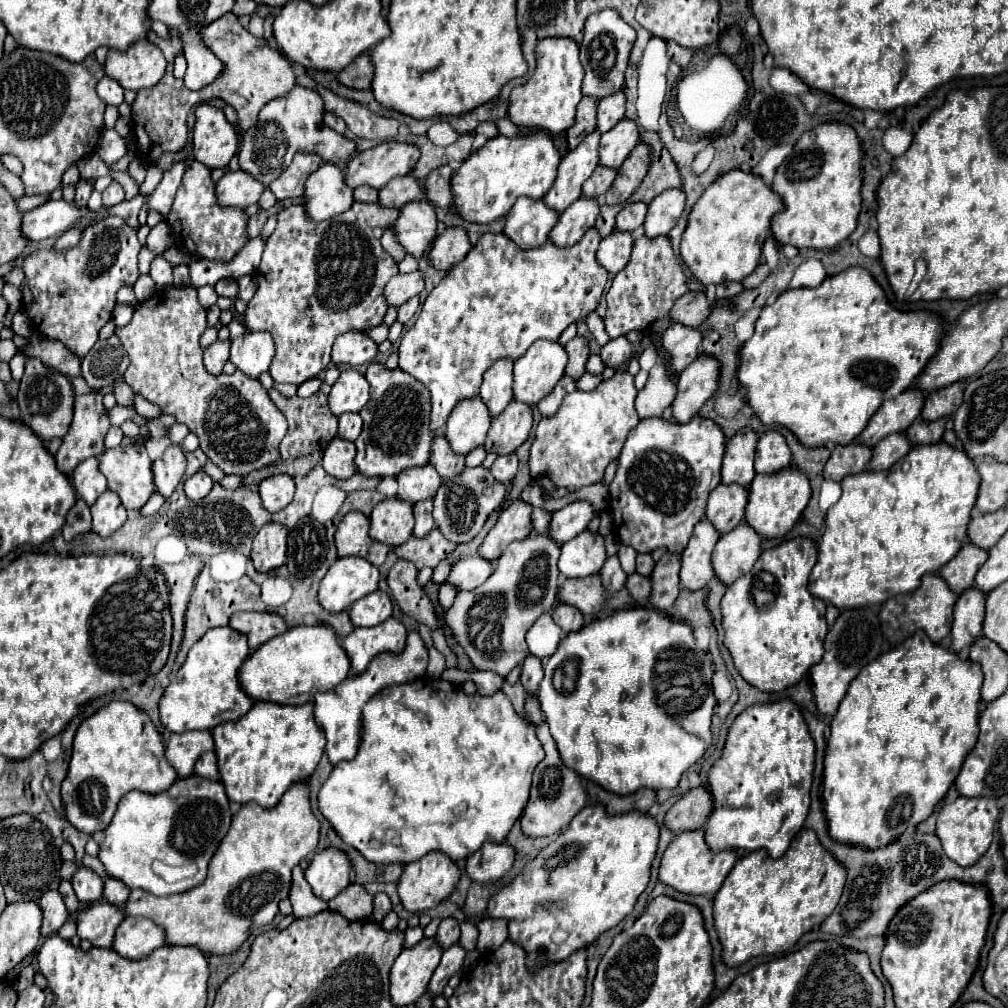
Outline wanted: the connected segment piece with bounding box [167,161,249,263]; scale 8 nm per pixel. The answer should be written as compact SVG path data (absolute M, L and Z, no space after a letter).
M189 163L185 175L181 179L181 187L175 193L171 211L167 215L169 227L175 227L175 235L179 235L181 243L191 255L229 263L237 251L249 241L247 237L247 213L241 207L221 207L215 197L215 181L211 179L211 169L203 163Z

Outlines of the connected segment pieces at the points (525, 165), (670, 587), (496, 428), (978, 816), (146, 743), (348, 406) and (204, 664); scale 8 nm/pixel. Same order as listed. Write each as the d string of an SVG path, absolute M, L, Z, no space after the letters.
M545 131L519 135L517 139L497 135L489 139L479 151L471 153L469 159L455 171L453 175L455 209L467 221L491 223L507 215L521 195L533 199L545 197L557 177L559 161L561 155Z
M665 551L651 573L651 579L653 579L651 605L655 609L665 613L675 603L675 599L681 591L679 571L681 571L681 555Z
M511 401L503 413L491 419L491 429L485 439L485 451L495 451L497 455L515 453L529 437L533 425L533 413L527 403Z
M957 797L953 803L945 803L937 817L937 837L949 859L961 867L977 863L977 859L989 849L993 839L993 829L999 819L999 807L995 797Z
M111 701L87 717L75 735L69 773L61 785L67 821L81 833L105 831L119 801L133 789L143 793L167 791L177 781L177 771L165 763L165 745L143 709L127 701Z
M355 369L343 371L341 377L333 383L329 393L329 409L333 415L341 415L347 411L359 413L367 401L369 401L369 383Z
M231 627L209 629L189 651L183 667L177 671L175 681L165 689L159 713L163 725L171 733L185 733L191 729L211 731L213 727L235 721L253 707L253 699L245 695L239 685L239 667L249 657L249 645L245 635L231 631Z

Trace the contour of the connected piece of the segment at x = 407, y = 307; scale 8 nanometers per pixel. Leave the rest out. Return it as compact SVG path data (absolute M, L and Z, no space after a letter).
M413 297L413 299L405 301L405 303L399 307L399 315L397 315L397 321L401 321L403 325L405 325L405 323L409 323L409 321L415 317L417 309L419 309L419 297Z

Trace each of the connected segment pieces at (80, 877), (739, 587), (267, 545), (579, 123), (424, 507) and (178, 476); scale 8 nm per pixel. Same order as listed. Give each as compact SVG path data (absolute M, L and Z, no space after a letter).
M79 867L73 873L71 883L81 903L99 901L103 897L103 879L89 867Z
M795 537L783 541L777 547L763 551L753 571L731 583L721 599L725 645L729 647L741 677L759 691L783 691L785 687L795 685L823 657L823 641L827 635L825 601L817 599L807 589L807 579L815 563L817 547L811 539Z
M265 523L261 531L253 537L251 561L257 571L273 571L285 563L287 549L287 529L279 523Z
M585 95L581 99L581 103L577 105L575 125L567 131L569 149L575 149L581 143L581 139L585 139L585 135L595 129L595 115L597 115L597 101L593 101L589 95Z
M425 499L415 503L415 529L413 535L427 535L435 527L433 519L433 499Z
M171 443L165 449L163 457L153 461L153 481L163 497L169 497L175 491L175 487L185 475L185 467L187 467L185 453L175 443Z

